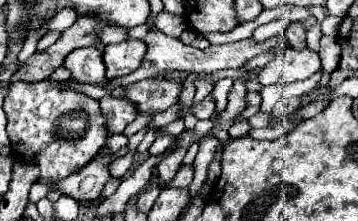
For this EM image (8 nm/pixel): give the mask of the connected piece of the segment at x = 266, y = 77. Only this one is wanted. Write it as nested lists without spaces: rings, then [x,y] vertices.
[[[308,46],[302,50],[296,48],[286,48],[280,54],[276,54],[276,58],[272,58],[260,72],[258,80],[260,84],[268,86],[268,84],[276,84],[278,80],[284,82],[296,82],[296,80],[304,80],[310,78],[312,74],[316,74],[320,70],[320,58],[318,52],[310,50]]]

